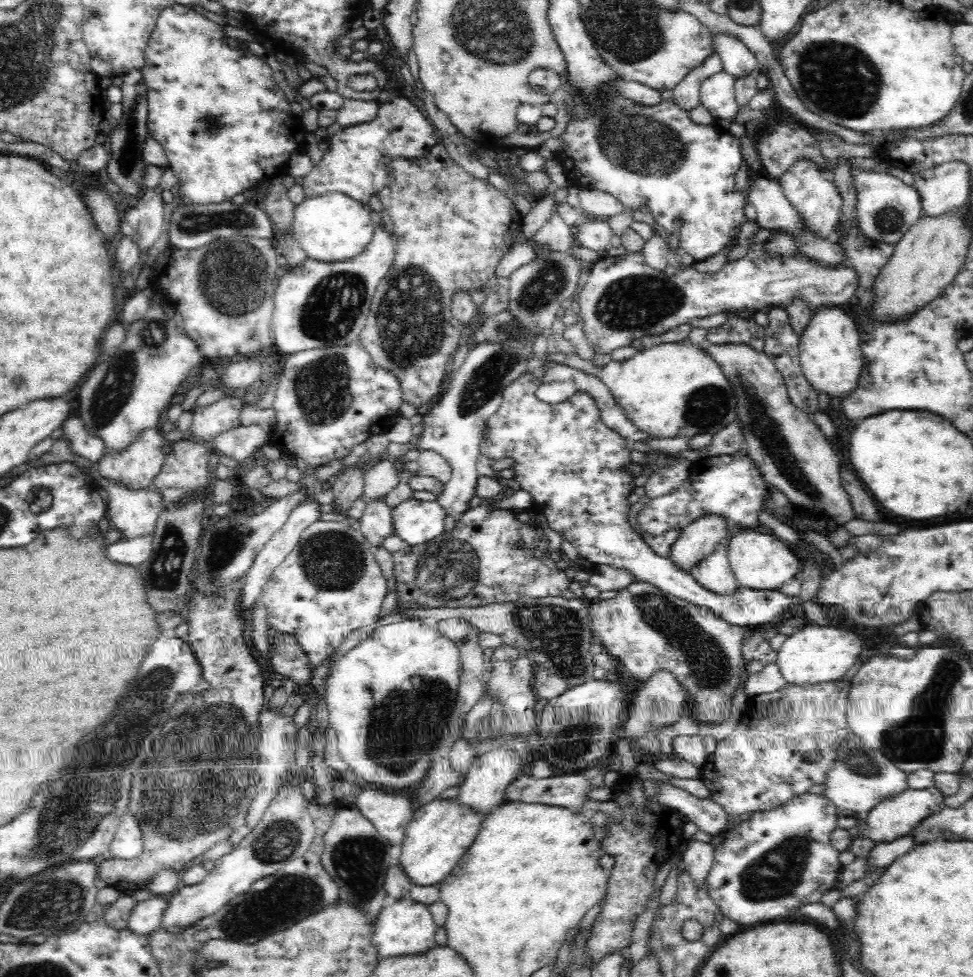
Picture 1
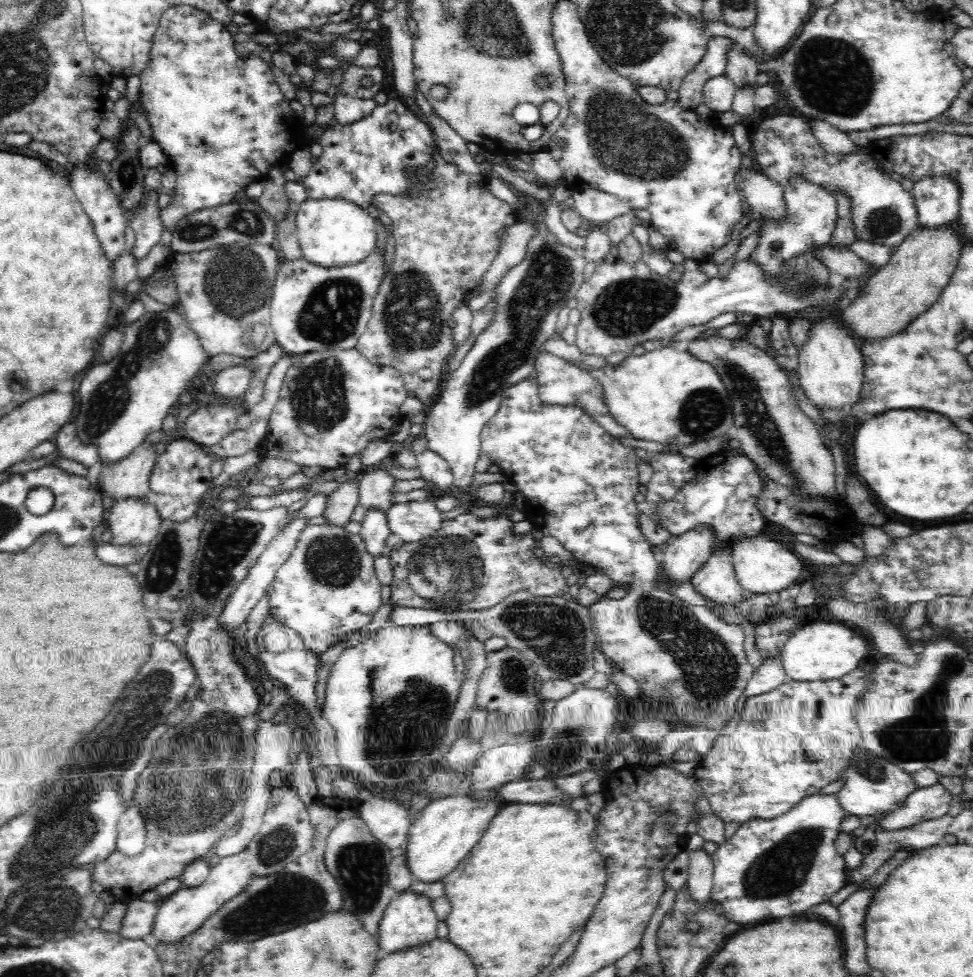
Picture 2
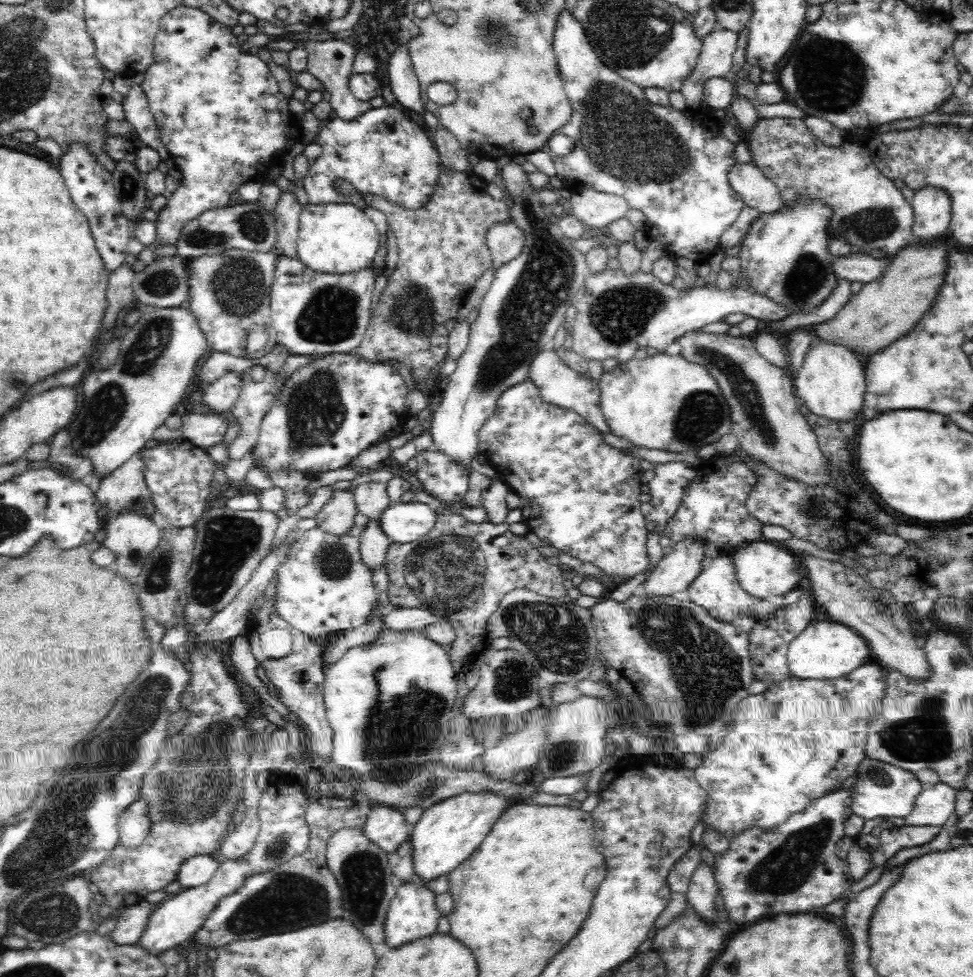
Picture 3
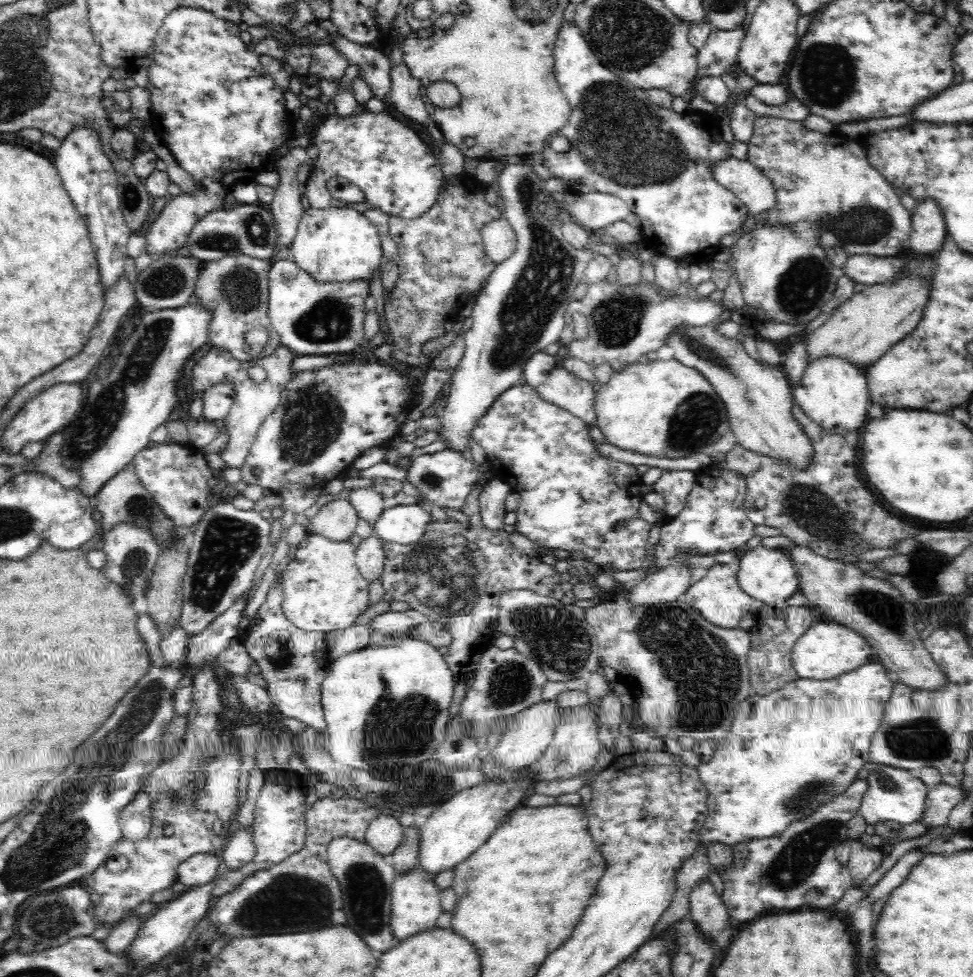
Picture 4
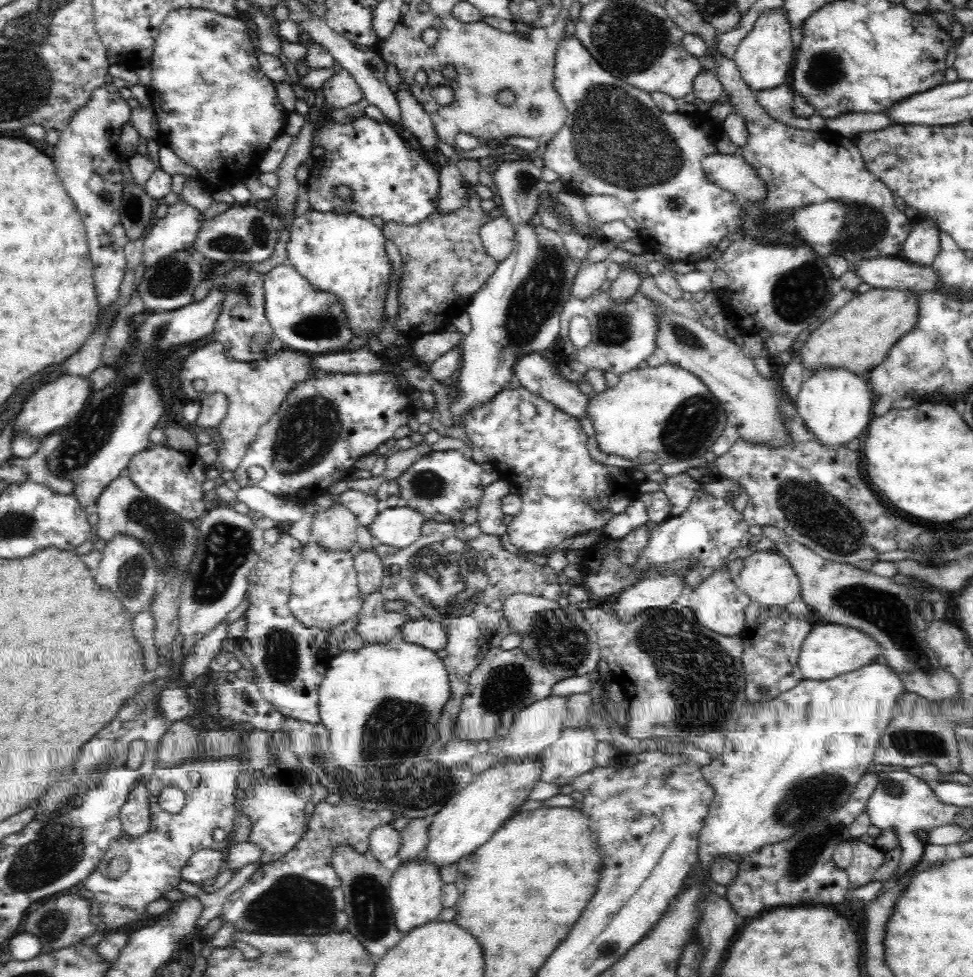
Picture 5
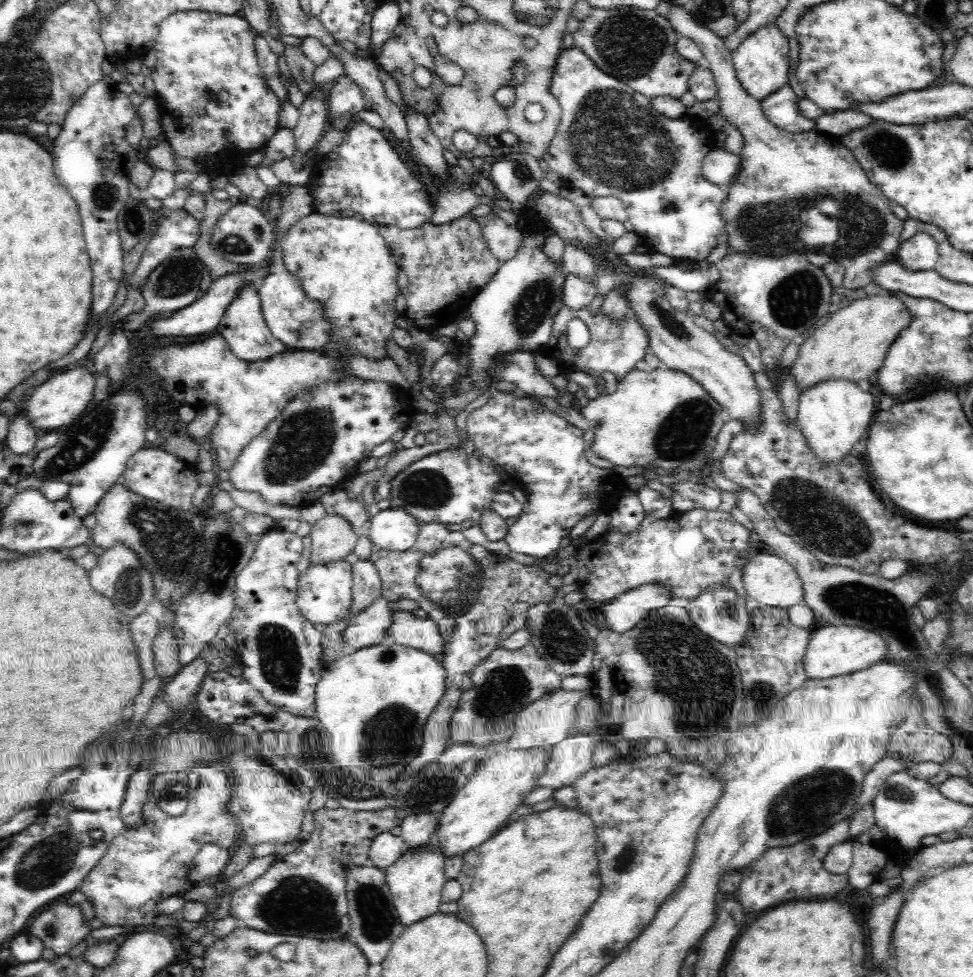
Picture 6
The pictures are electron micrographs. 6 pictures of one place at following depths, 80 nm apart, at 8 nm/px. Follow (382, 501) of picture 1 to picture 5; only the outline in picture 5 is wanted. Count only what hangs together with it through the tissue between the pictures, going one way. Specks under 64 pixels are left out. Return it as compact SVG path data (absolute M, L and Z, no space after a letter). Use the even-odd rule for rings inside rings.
M364 550L358 553L353 560L356 569L358 592L360 596L366 599L368 594L379 590L383 580L382 561L374 550Z

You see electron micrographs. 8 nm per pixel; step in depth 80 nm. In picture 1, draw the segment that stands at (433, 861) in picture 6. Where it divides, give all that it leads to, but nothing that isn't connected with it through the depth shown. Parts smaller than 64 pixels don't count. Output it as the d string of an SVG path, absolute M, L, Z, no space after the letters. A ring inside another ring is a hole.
M410 896L388 903L387 907L380 910L378 918L372 921L372 926L372 944L382 959L407 954L419 955L437 944L437 926L432 913L428 910L428 906L412 900Z

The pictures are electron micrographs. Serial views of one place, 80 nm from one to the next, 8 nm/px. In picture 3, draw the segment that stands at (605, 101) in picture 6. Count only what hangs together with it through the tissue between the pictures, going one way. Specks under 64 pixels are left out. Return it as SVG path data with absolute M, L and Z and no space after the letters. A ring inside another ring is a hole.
M565 7L556 20L553 50L573 110L570 120L557 133L566 134L574 141L574 148L563 157L554 154L548 142L545 143L543 150L552 157L557 177L572 190L585 187L625 198L629 208L644 213L645 233L652 241L662 244L667 256L674 255L697 263L708 262L720 249L721 234L736 222L745 205L727 179L727 170L736 162L736 144L725 139L717 127L709 129L709 126L704 126L699 115L687 113L687 109L682 111L672 105L650 103L643 88L622 78L595 56L584 27Z

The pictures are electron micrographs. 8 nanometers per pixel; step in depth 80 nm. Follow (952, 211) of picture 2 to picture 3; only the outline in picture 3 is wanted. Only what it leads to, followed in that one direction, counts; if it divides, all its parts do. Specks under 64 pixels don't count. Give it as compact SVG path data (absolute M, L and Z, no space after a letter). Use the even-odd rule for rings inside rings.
M924 186L914 192L912 232L920 243L934 243L948 235L951 200L945 190Z

